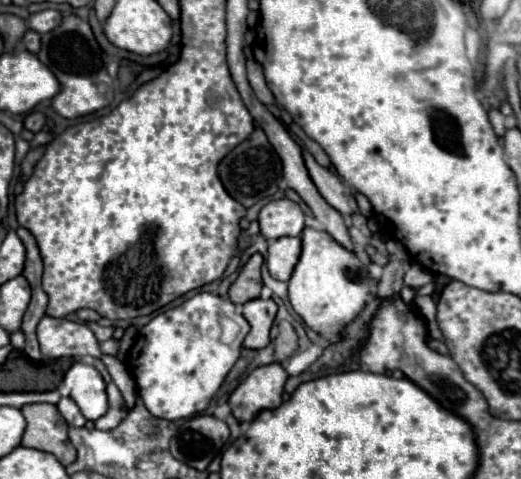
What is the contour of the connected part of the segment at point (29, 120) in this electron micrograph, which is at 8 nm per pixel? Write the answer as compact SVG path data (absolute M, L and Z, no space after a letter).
M30 112L26 118L24 118L24 128L28 128L30 132L38 132L42 130L44 126L44 114L42 112Z

